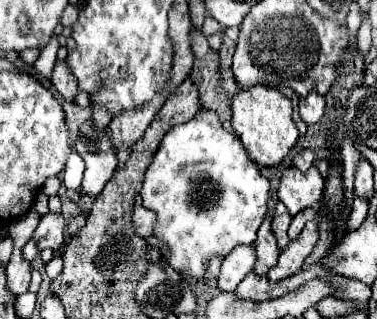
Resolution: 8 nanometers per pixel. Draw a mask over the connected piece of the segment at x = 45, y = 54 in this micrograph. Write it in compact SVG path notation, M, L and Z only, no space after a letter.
M55 37L55 39L51 39L51 43L45 49L41 49L41 55L33 65L39 75L43 75L43 77L51 75L51 69L53 69L55 59L57 59L57 51L59 51L59 43L57 43L57 37Z

